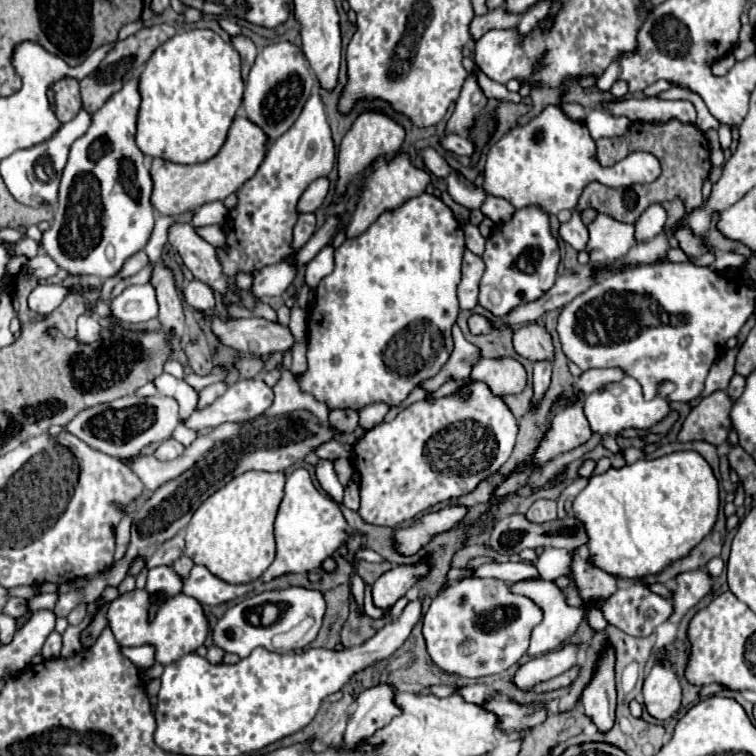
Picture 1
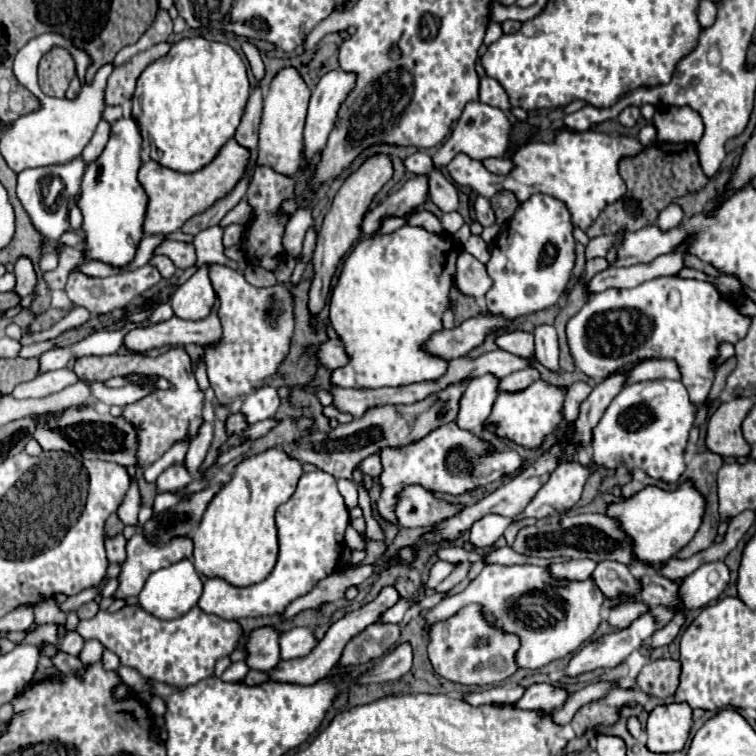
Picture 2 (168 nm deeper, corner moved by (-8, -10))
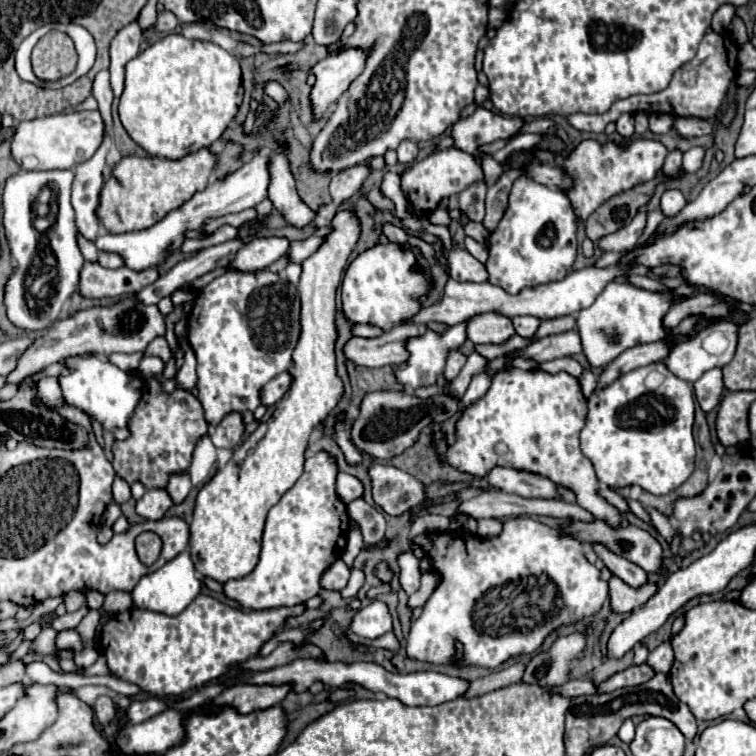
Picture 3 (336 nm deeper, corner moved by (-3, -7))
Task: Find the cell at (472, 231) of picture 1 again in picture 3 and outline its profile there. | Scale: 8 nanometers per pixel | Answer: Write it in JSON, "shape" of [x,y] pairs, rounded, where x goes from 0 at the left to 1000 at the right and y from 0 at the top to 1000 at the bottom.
{"shape":[[[616,313],[616,316],[614,316],[614,327],[616,327],[616,332],[619,332],[624,340],[630,340],[635,348],[640,348],[640,345],[646,343],[646,329],[643,329],[643,324],[632,321],[630,316]]]}

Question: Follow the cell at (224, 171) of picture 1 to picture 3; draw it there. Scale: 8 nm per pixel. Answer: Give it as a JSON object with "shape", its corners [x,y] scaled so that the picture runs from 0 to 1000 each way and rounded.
{"shape":[[[265,197],[262,202],[246,205],[235,213],[212,208],[161,208],[140,237],[130,284],[146,308],[196,303],[198,298],[214,292],[220,282],[238,276],[246,266],[251,266],[251,261],[257,261],[257,255],[272,250],[286,213],[288,205],[278,197]]]}

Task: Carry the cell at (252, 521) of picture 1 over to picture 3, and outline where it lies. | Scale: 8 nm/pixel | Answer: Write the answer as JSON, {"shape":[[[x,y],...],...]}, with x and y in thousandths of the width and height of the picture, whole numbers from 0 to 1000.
{"shape":[[[447,279],[439,290],[439,306],[429,313],[423,329],[399,345],[399,364],[394,374],[394,388],[399,398],[397,411],[397,448],[386,467],[386,509],[365,536],[362,549],[347,560],[304,604],[304,610],[265,647],[257,673],[257,689],[251,692],[251,737],[257,750],[270,763],[280,763],[291,771],[304,766],[320,766],[336,755],[344,726],[347,726],[347,705],[349,692],[357,671],[370,663],[370,657],[394,636],[402,618],[402,599],[410,573],[418,562],[444,538],[452,525],[452,507],[444,496],[442,485],[442,451],[444,451],[444,433],[442,433],[442,411],[444,411],[444,382],[450,377],[452,361],[460,351],[460,340],[476,313],[476,290],[471,279]]]}

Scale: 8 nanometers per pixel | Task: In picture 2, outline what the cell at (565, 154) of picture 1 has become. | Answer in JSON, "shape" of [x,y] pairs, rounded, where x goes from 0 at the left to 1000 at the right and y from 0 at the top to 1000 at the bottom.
{"shape":[[[739,175],[734,188],[702,188],[681,201],[681,225],[671,233],[657,233],[644,228],[644,222],[620,209],[618,204],[604,204],[591,217],[591,230],[604,246],[620,246],[631,257],[649,262],[663,251],[676,251],[687,267],[694,267],[702,257],[718,254],[739,262],[750,270],[755,291],[771,307],[787,294],[795,278],[813,265],[827,259],[827,241],[819,230],[821,209],[845,204],[853,193],[835,180],[803,180],[795,175]]]}

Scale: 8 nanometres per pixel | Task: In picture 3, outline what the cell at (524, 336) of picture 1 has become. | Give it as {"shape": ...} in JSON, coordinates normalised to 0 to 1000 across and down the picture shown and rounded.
{"shape":[[[640,414],[640,417],[624,419],[616,438],[630,456],[632,454],[661,456],[661,454],[669,454],[683,440],[677,425],[659,414]]]}

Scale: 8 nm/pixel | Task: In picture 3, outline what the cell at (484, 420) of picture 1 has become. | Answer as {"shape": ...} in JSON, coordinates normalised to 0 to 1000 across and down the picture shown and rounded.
{"shape":[[[653,618],[643,628],[643,636],[669,652],[683,652],[690,657],[717,657],[717,660],[738,657],[738,649],[725,631],[696,620]]]}

